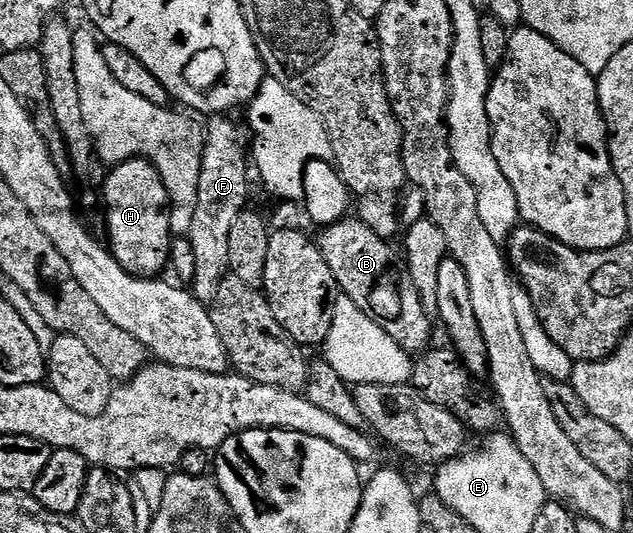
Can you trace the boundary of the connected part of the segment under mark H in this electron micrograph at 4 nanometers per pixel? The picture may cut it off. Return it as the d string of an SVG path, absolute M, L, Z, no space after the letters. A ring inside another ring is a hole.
M129 158L127 162L117 163L114 170L106 178L102 186L102 194L106 197L106 230L110 233L108 249L122 267L137 278L154 278L162 269L166 270L170 261L170 211L172 203L168 188L164 188L164 180L160 180L160 172L151 164L149 158Z

